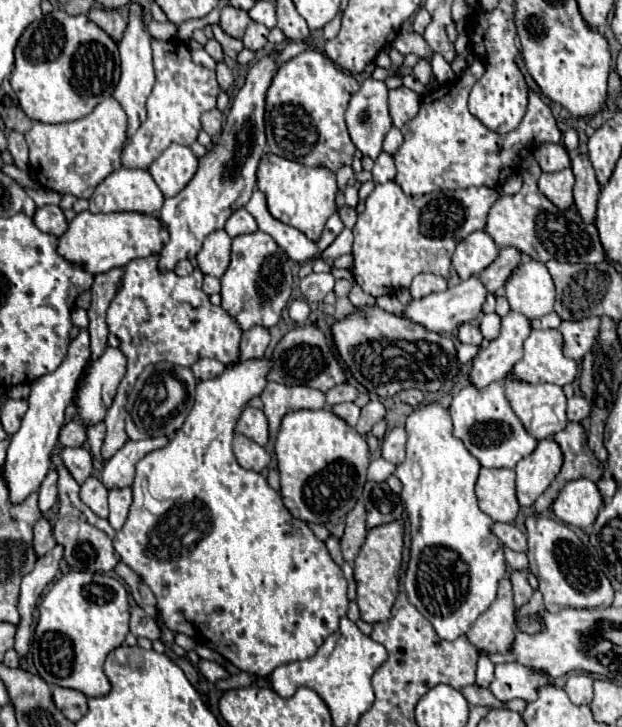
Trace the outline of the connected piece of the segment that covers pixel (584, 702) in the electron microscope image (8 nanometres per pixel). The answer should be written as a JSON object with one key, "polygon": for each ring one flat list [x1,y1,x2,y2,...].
{"polygon":[[570,674,566,680,566,694,576,706,588,706,592,702,592,678,588,674]]}

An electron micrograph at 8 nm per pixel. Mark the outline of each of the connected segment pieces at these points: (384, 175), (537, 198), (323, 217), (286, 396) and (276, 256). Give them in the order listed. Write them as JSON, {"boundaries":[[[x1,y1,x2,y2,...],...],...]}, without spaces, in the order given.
{"boundaries":[[[382,152,376,162,374,162,374,168,372,168,372,180,376,184,386,184,388,180,392,180,396,176,396,168,394,168,394,158,386,152]],[[521,150,520,155,523,159,520,167,529,167,529,170,524,170,524,186,520,188,518,194,500,196,494,202,488,214,486,232,494,238,494,242,500,248,512,246,518,252,528,254,532,260,538,260,538,262,548,262,548,260,558,260,558,262,568,262,568,264,602,262,606,254,600,244,596,226,582,222,576,208,560,210,544,194,540,194,536,182,542,171,538,162,530,150]],[[266,154,258,168,258,188,268,198,270,214,280,222,298,228,310,240,320,238,326,220,336,212,336,174,326,168,308,168,298,162,284,160,276,154]],[[270,382,260,398,264,402,264,414,268,418,272,436,276,436,284,414,302,408,308,410,324,408,324,394,310,386,282,386,278,382]],[[256,230,254,234,236,236,232,240,230,266,222,276,222,308,232,312,242,330,252,328,254,324,272,328,280,320,280,314,290,300,292,282,294,280,284,250,266,232]]]}

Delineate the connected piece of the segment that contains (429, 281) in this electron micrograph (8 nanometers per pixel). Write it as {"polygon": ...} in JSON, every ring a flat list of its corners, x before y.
{"polygon":[[418,274,412,284,410,284,410,294,412,298,424,298,432,292,446,290,446,280,436,274]]}

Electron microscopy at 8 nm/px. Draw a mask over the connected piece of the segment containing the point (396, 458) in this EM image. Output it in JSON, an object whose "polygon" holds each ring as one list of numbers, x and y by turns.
{"polygon":[[394,428,390,430,380,446,382,458,392,462,392,464,400,464,406,456,406,430,404,428]]}

